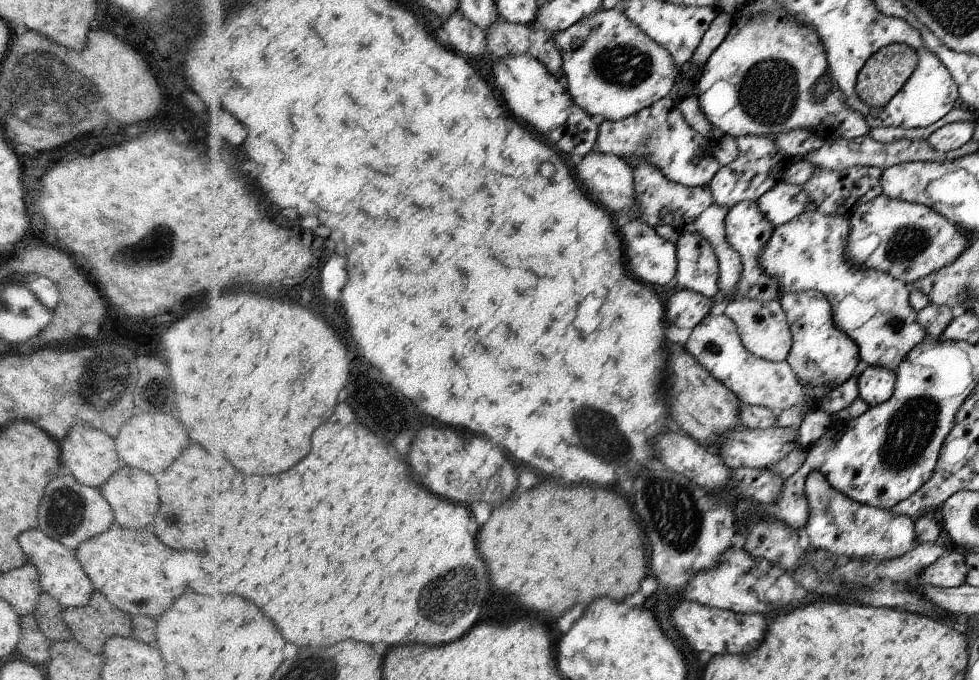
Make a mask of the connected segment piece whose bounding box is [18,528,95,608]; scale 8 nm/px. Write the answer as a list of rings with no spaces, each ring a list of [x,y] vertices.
[[[40,529],[27,530],[18,537],[18,544],[22,547],[27,558],[27,564],[34,566],[39,574],[42,590],[46,591],[56,602],[64,608],[80,608],[86,606],[95,588],[88,575],[82,570],[82,565],[74,551],[66,548],[57,540],[46,536]]]

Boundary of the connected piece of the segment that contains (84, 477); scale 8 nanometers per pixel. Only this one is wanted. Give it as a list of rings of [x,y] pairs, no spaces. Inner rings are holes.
[[[77,424],[68,430],[68,434],[59,441],[61,466],[66,466],[71,475],[89,487],[101,487],[108,479],[122,467],[125,462],[120,460],[115,449],[115,439],[103,430],[91,425]]]

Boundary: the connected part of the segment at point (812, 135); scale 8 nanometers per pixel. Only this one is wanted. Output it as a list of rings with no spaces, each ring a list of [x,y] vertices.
[[[796,128],[772,136],[774,144],[789,156],[806,156],[810,150],[818,150],[826,140],[815,131]]]

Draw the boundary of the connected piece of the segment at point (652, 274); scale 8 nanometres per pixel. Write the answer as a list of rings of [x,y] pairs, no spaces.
[[[639,218],[621,224],[622,234],[626,233],[626,256],[632,274],[654,286],[670,284],[678,266],[676,245],[660,238],[655,228]]]

